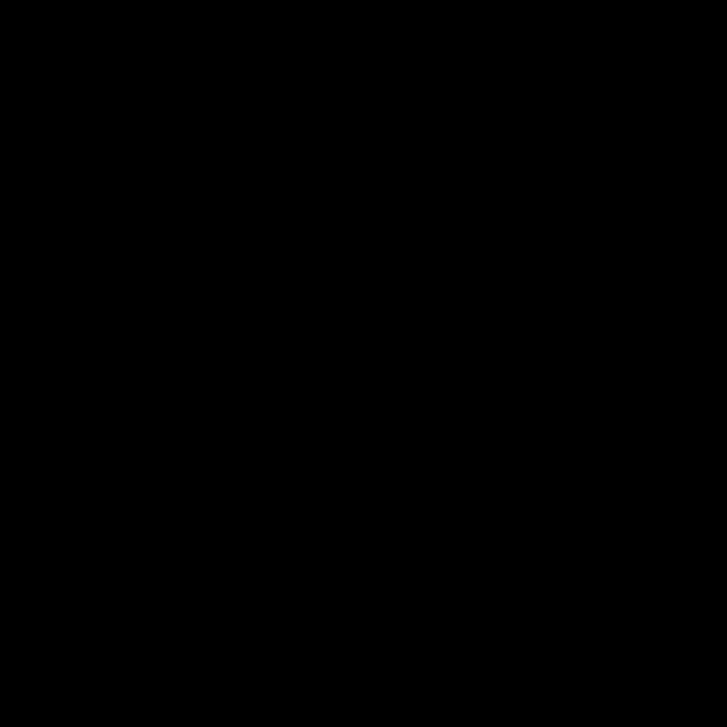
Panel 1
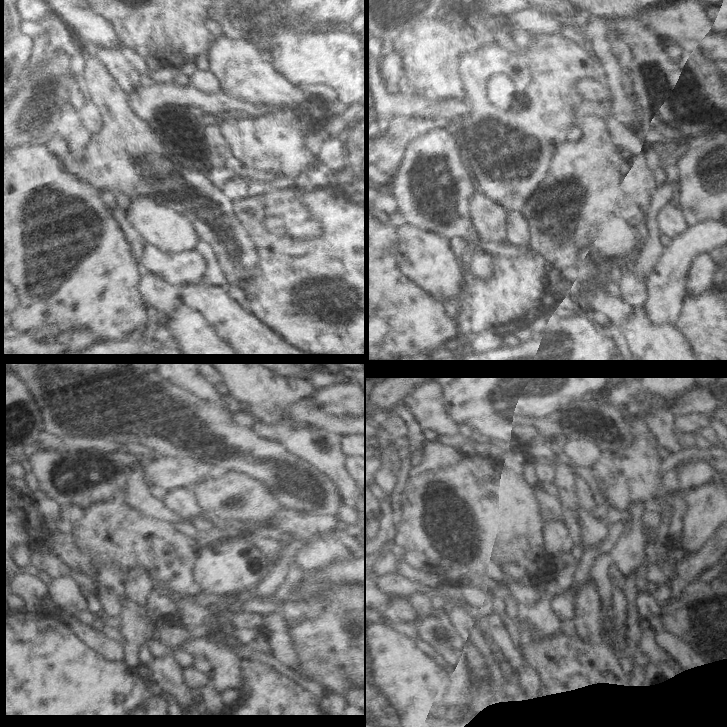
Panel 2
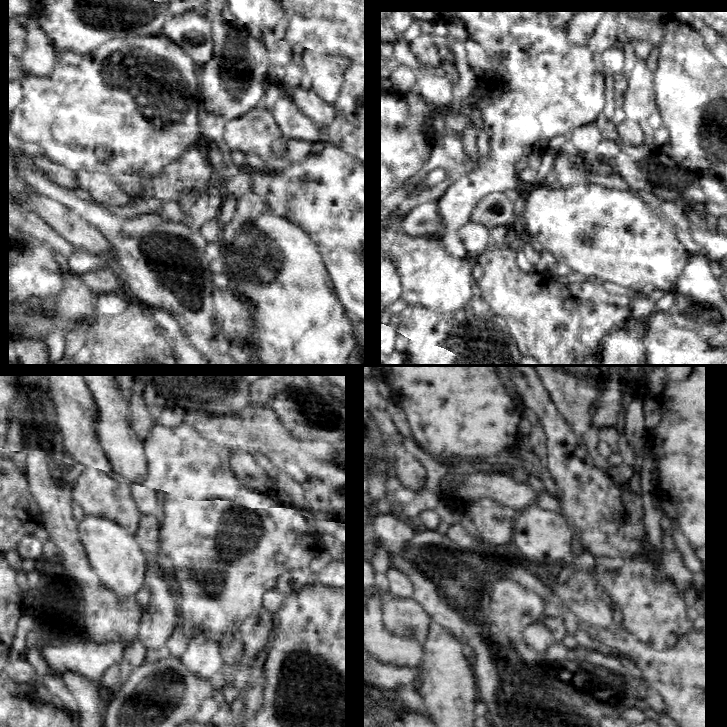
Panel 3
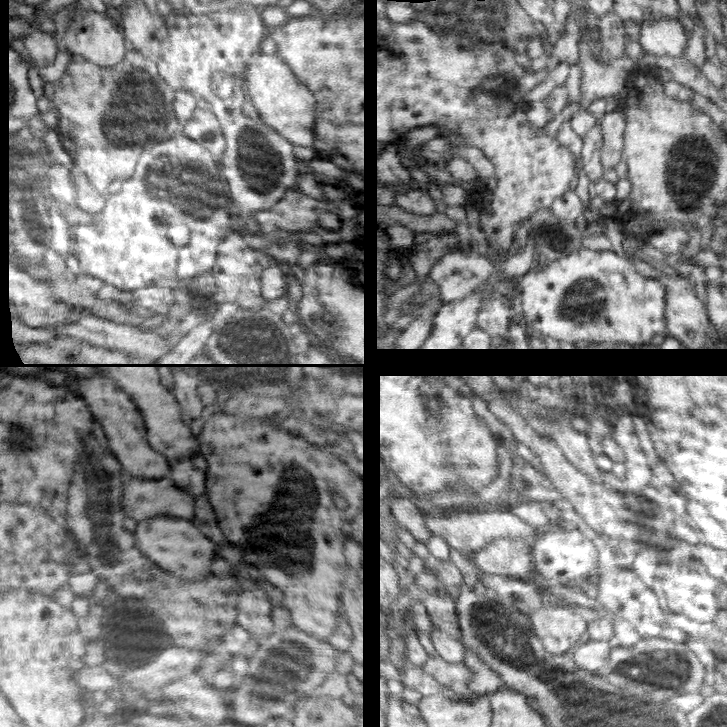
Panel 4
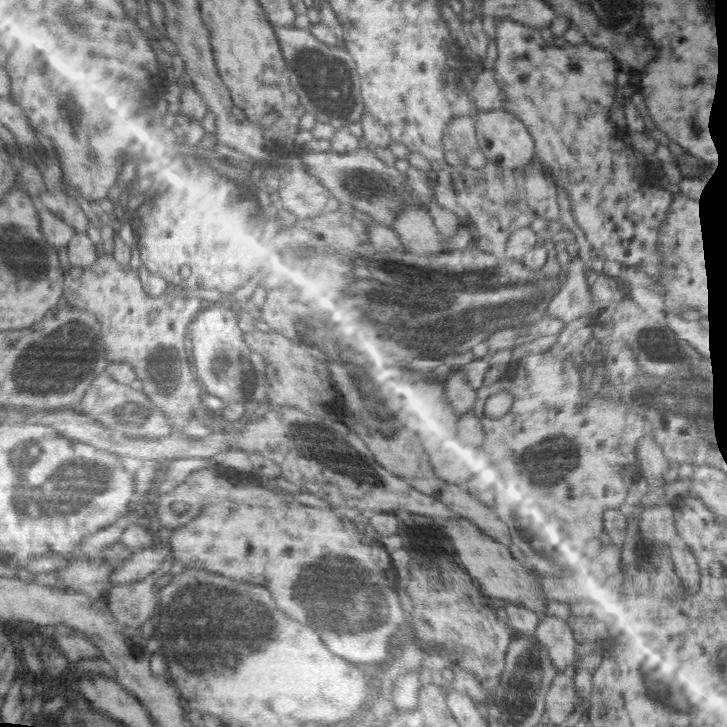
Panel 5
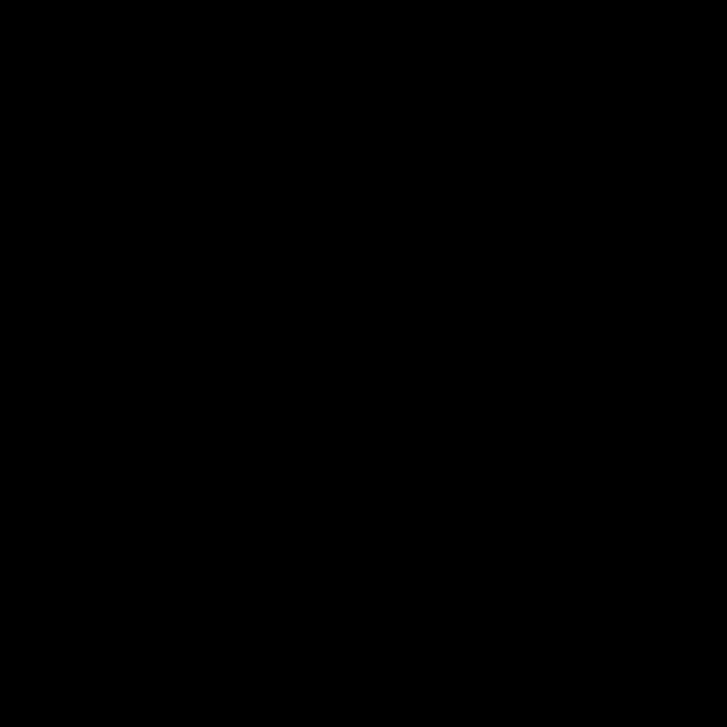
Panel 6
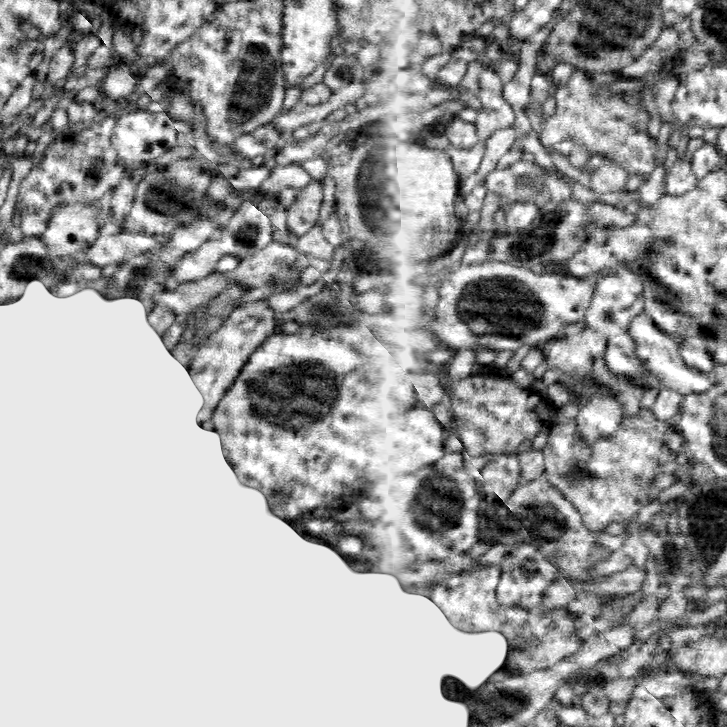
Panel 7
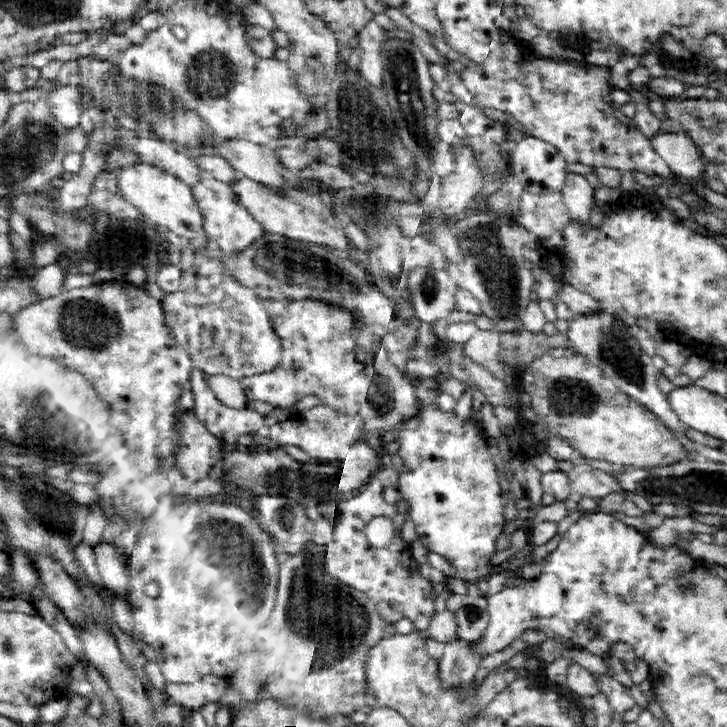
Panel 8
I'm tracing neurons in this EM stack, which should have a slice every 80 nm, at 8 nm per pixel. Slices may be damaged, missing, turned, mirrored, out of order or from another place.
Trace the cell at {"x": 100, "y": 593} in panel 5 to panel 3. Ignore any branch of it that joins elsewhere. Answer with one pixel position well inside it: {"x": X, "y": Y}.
{"x": 103, "y": 188}

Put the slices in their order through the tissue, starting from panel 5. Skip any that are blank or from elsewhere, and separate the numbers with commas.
5, 8, 3, 4, 2, 7

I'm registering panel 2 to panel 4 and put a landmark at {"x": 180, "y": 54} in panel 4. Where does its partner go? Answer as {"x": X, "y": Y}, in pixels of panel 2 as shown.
{"x": 529, "y": 288}

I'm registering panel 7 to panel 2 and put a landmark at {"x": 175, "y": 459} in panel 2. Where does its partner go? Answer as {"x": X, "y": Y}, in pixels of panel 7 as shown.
{"x": 119, "y": 257}

